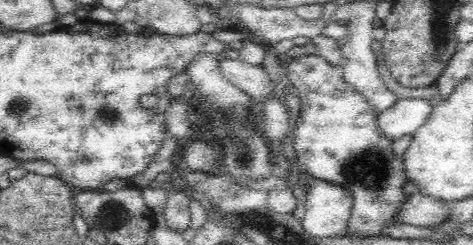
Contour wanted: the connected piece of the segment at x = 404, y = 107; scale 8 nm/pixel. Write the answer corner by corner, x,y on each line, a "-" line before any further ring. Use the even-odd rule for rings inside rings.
397,99
391,108
380,113
380,129
392,141
405,134
413,136
417,128
427,120
432,108
431,99

